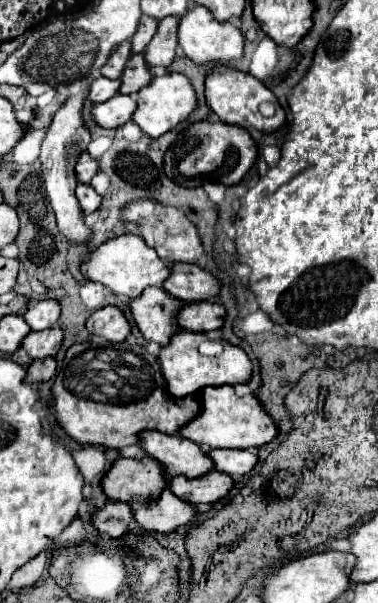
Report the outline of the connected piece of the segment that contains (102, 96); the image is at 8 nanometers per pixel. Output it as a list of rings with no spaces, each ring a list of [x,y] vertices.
[[[98,78],[92,82],[90,86],[90,100],[94,104],[100,104],[100,102],[106,102],[110,100],[112,96],[118,94],[118,86],[120,86],[120,80],[110,80],[110,78]]]

